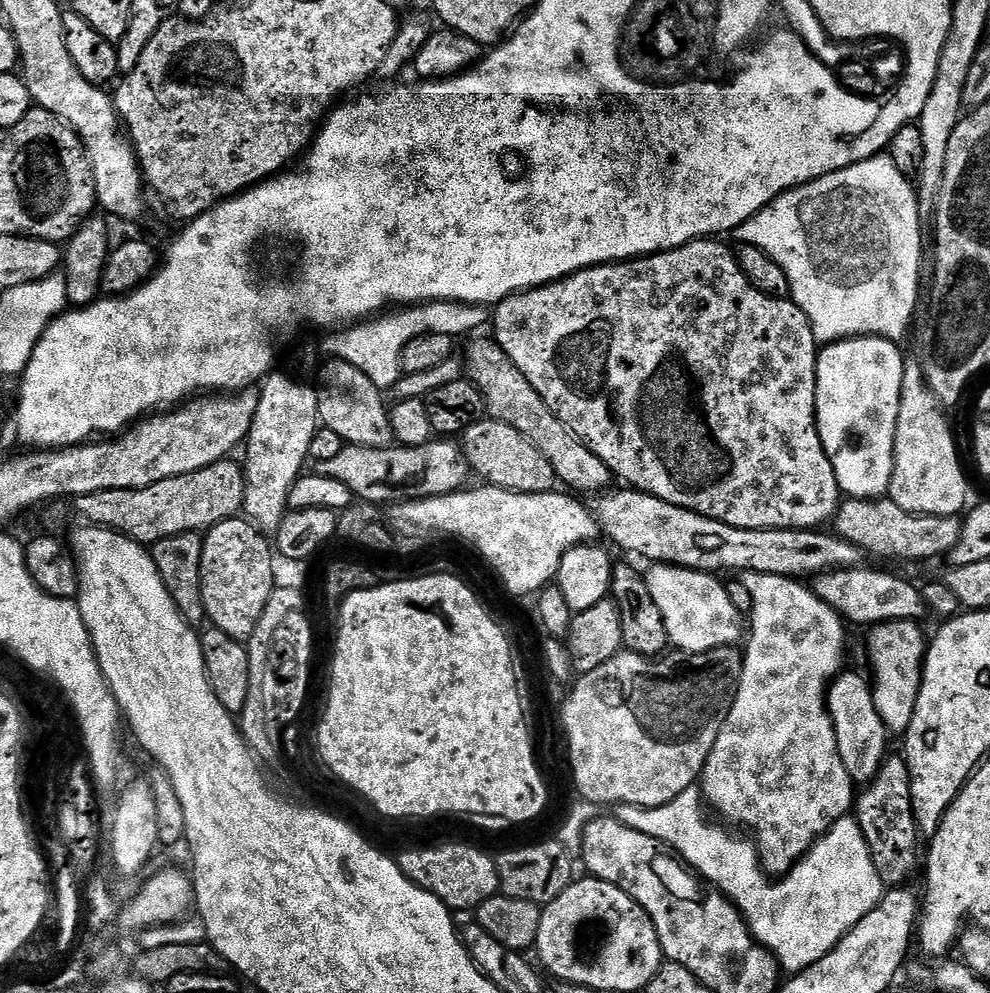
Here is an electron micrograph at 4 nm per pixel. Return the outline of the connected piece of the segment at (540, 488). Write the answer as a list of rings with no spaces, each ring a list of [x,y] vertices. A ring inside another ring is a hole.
[[[489,418],[469,428],[466,433],[466,452],[470,464],[485,476],[493,488],[505,488],[522,494],[550,492],[557,487],[558,477],[551,461],[544,456],[534,441],[523,436],[514,426]]]

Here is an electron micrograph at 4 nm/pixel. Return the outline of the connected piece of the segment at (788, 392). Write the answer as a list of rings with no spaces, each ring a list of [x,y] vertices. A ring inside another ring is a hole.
[[[716,238],[692,240],[686,246],[670,252],[618,264],[600,264],[597,268],[576,272],[565,280],[545,284],[543,288],[532,288],[529,292],[511,296],[509,300],[495,305],[494,339],[522,370],[522,374],[526,374],[534,390],[538,390],[557,418],[591,445],[594,454],[598,454],[598,458],[602,458],[619,479],[621,476],[628,483],[625,485],[648,492],[679,508],[701,512],[703,516],[746,530],[819,529],[827,520],[828,523],[835,521],[842,503],[842,493],[818,431],[818,333],[808,321],[808,315],[791,299],[769,296],[756,287],[740,267],[737,253],[720,243],[724,242]]]

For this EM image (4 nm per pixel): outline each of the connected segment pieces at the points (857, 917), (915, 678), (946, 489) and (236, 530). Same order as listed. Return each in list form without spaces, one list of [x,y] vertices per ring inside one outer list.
[[[693,786],[666,806],[639,808],[622,804],[615,809],[614,816],[628,827],[668,844],[677,857],[687,861],[707,883],[723,892],[748,921],[752,935],[787,971],[789,968],[789,973],[807,972],[819,960],[826,959],[841,938],[874,911],[886,895],[885,877],[872,859],[868,839],[855,815],[842,817],[831,832],[817,839],[798,867],[775,884],[772,881],[775,879],[762,867],[759,847],[731,832],[736,830],[723,823],[708,824],[707,811],[701,789]]]
[[[893,620],[891,624],[878,624],[871,629],[872,666],[876,670],[874,691],[878,714],[884,719],[891,733],[898,736],[907,733],[916,713],[916,700],[924,683],[924,663],[930,647],[924,641],[924,632],[915,620]]]
[[[909,371],[904,381],[904,394],[900,397],[902,439],[896,450],[896,470],[893,473],[891,491],[896,504],[916,516],[960,516],[973,503],[972,484],[964,473],[956,436],[952,433],[952,424],[943,410],[945,411],[936,392],[926,383],[925,373]]]
[[[244,518],[223,520],[220,524],[215,524],[213,528],[207,529],[204,536],[204,558],[200,589],[204,594],[204,608],[207,619],[209,621],[212,619],[211,623],[221,632],[233,636],[234,639],[241,642],[247,641],[248,637],[254,634],[254,630],[263,618],[266,606],[278,584],[278,581],[276,581],[276,564],[272,561],[274,548],[267,538],[269,537],[255,523]]]

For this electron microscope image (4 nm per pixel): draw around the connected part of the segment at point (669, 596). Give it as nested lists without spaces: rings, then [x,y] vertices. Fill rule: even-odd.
[[[653,563],[646,572],[651,592],[661,608],[668,639],[684,654],[703,654],[721,648],[739,645],[740,635],[745,635],[746,624],[740,621],[741,609],[732,601],[732,593],[719,584],[715,575],[695,572],[692,568],[678,568],[675,564]]]

